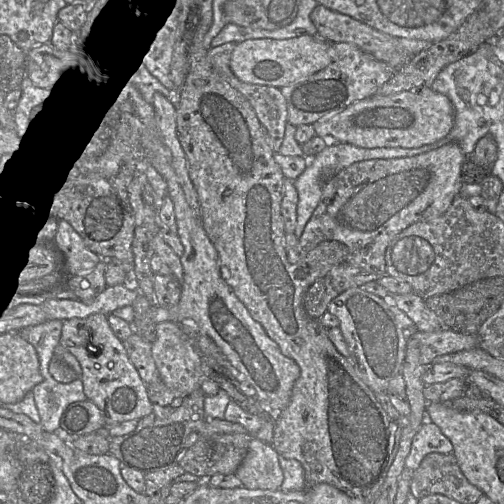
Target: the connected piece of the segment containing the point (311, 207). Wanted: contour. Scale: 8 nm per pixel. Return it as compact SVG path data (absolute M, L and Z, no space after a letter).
M445 138L435 143L423 145L419 148L362 148L349 143L339 143L335 140L330 140L328 142L328 147L326 147L316 156L308 159L307 167L293 182L298 193L297 225L294 234L298 239L301 237L305 226L319 204L320 197L323 193L326 183L341 170L360 161L412 157L438 149L444 145L446 145Z

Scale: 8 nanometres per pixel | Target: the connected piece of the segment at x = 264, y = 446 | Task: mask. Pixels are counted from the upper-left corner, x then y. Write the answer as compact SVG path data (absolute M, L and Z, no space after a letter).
M252 438L236 476L245 488L278 490L284 479L278 452L272 445Z

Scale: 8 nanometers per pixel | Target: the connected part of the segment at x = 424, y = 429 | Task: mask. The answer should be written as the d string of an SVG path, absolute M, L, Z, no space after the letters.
M425 421L412 439L405 468L414 471L424 457L431 453L452 454L453 445L437 425Z

